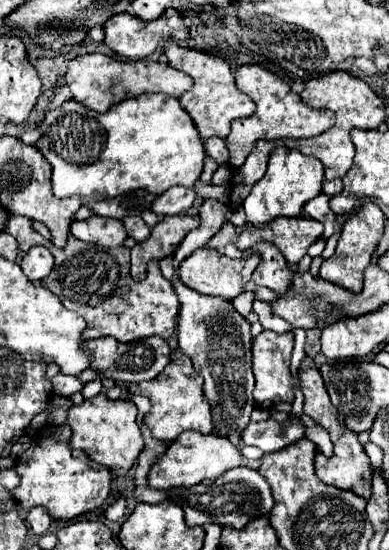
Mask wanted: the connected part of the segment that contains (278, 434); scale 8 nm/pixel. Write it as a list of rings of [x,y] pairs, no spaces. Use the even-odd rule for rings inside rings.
[[[272,419],[266,421],[250,421],[248,427],[242,431],[242,443],[260,447],[264,453],[280,451],[304,437],[302,421],[282,421],[276,423]]]

